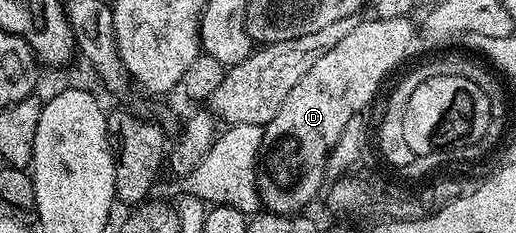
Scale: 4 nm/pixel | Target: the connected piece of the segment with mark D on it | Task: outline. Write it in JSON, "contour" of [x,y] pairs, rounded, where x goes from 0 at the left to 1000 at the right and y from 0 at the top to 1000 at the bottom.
{"contour":[[[789,73],[698,86],[669,167],[630,219],[583,343],[560,391],[545,476],[508,558],[510,730],[498,742],[502,858],[516,910],[562,931],[587,897],[630,794],[634,674],[671,554],[682,549],[688,498],[725,425],[742,343],[779,270],[808,159],[808,107]]]}

